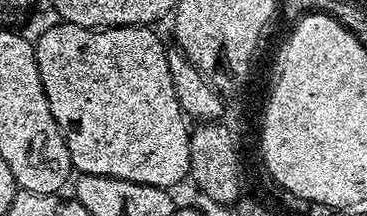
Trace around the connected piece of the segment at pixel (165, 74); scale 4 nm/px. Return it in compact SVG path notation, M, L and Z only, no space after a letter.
M56 22L56 27L43 31L39 39L34 40L35 60L41 77L41 85L45 89L45 97L49 101L49 109L63 135L65 145L69 149L72 168L79 175L100 175L101 177L117 177L121 181L133 181L141 185L157 185L175 189L182 179L186 180L191 173L191 131L188 120L179 108L177 93L173 93L173 73L169 73L167 47L159 40L159 35L150 26L145 27L82 27L72 23Z

